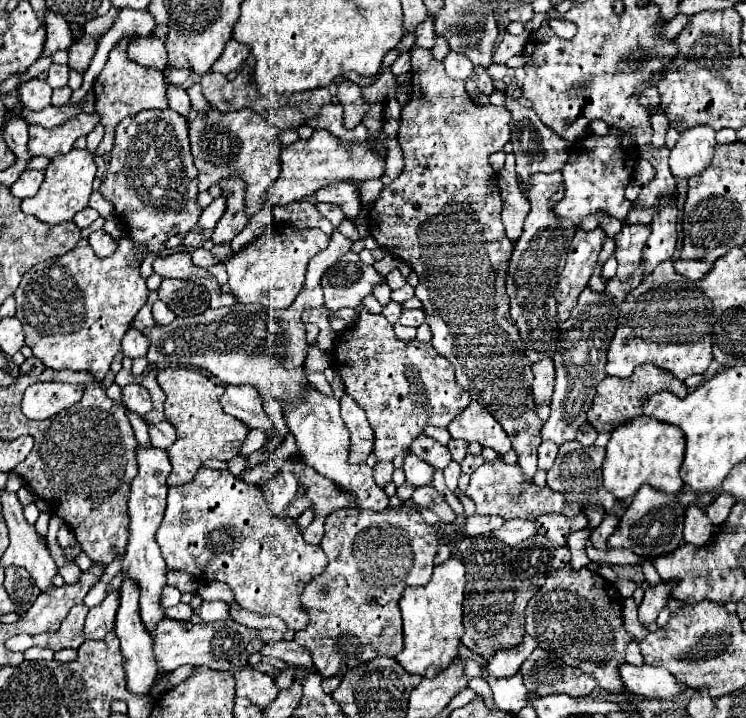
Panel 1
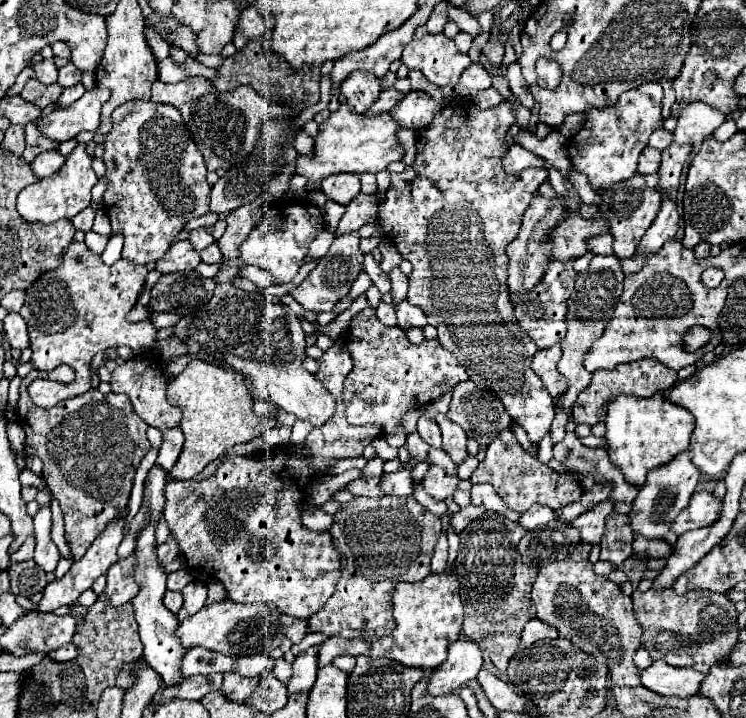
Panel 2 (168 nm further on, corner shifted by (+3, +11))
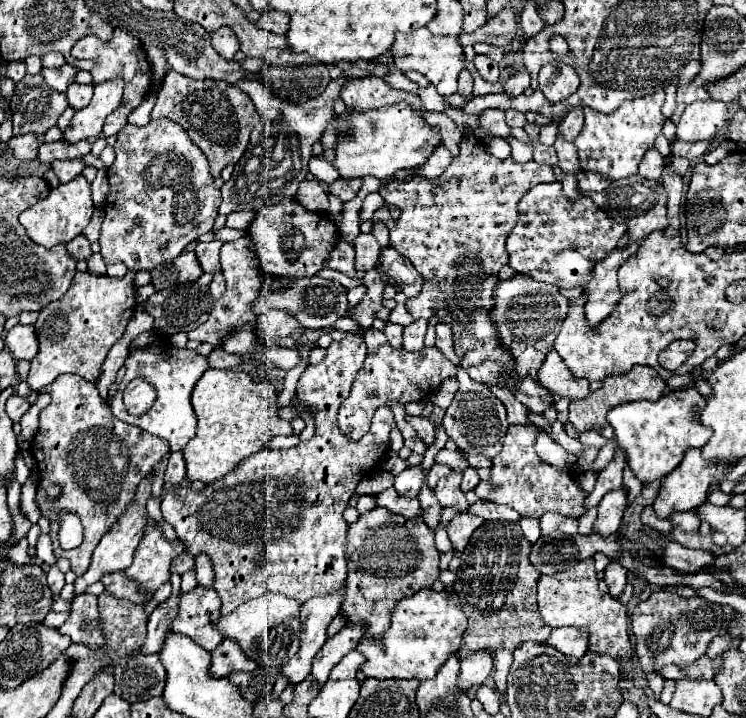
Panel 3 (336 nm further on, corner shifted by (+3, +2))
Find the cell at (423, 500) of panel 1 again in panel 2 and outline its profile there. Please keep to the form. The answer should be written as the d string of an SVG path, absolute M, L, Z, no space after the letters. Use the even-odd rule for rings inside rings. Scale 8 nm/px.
M430 466L430 470L426 472L426 476L422 480L424 490L432 498L438 498L438 500L444 500L444 502L452 502L456 484L458 484L458 476L456 474L448 474L440 466Z

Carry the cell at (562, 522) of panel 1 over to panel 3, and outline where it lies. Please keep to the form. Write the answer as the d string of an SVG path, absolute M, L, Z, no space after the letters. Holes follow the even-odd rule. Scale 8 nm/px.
M616 449L614 461L612 461L604 471L598 473L596 487L594 487L594 491L592 491L592 493L586 497L586 501L584 501L584 507L586 507L586 509L596 507L596 505L600 503L600 499L602 499L608 491L622 487L622 469L624 469L624 465L626 465L626 457L624 457L624 453L622 453L620 449Z

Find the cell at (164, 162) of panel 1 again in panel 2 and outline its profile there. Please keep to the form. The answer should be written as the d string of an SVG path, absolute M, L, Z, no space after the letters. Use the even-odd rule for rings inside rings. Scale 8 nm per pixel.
M132 100L112 112L112 130L104 140L104 164L108 176L108 190L104 192L104 210L112 224L112 234L124 236L122 258L134 264L156 262L170 250L178 232L198 216L204 216L210 206L210 184L206 182L206 164L186 130L180 112L170 104Z

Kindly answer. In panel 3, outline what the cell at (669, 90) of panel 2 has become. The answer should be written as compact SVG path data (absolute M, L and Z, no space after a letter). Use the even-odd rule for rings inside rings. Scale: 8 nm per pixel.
M664 87L664 91L666 91L666 101L662 105L662 111L666 117L670 117L676 109L676 87Z

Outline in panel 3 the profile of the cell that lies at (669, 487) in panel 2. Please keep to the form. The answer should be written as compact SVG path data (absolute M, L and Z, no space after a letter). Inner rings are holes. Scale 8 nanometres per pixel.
M688 449L688 453L684 455L682 463L668 475L664 475L664 479L660 481L660 491L658 497L654 501L654 511L656 517L660 519L668 519L672 513L676 511L692 511L696 509L700 503L706 501L708 495L708 487L716 477L716 461L706 461L700 455L700 449Z

